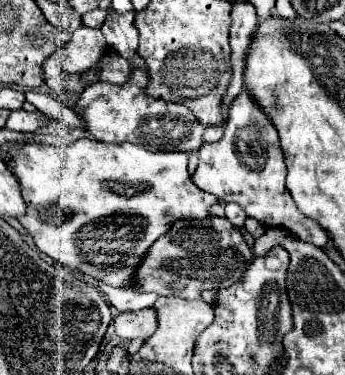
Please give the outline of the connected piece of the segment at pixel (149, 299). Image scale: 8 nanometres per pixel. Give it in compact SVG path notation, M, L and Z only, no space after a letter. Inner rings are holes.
M85 276L85 280L95 286L101 288L109 300L109 304L117 310L117 312L129 312L129 310L139 310L139 308L149 308L153 306L153 302L157 300L157 294L149 294L149 292L133 292L133 290L113 290L111 286L93 282L89 276Z

